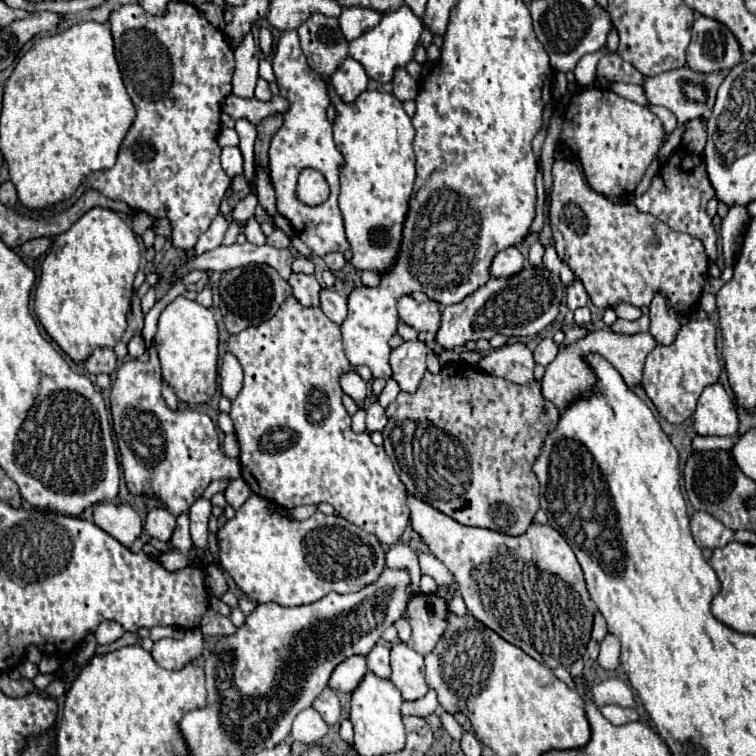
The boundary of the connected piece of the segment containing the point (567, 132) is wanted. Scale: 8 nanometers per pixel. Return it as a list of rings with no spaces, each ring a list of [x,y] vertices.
[[[593,87],[571,99],[559,141],[571,149],[581,167],[585,165],[585,179],[593,191],[605,197],[621,197],[635,191],[665,139],[661,119],[647,107],[623,99],[609,89]]]

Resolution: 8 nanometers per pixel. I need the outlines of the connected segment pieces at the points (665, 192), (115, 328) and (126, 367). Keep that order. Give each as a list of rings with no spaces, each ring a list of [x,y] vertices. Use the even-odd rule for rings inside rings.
[[[677,149],[673,153],[673,157],[669,157],[669,161],[653,177],[649,191],[643,193],[641,197],[633,197],[633,203],[641,211],[651,213],[657,219],[661,219],[663,223],[667,223],[673,231],[689,233],[689,235],[701,239],[701,243],[705,245],[707,257],[713,261],[713,259],[717,259],[717,233],[713,229],[711,217],[705,211],[707,201],[713,197],[715,197],[715,191],[707,179],[703,157],[701,155],[689,155],[683,149]]]
[[[93,207],[89,209],[69,231],[57,235],[53,239],[51,251],[41,265],[41,279],[35,289],[35,305],[33,311],[49,337],[75,361],[83,363],[89,359],[93,349],[109,347],[113,349],[115,343],[121,339],[127,323],[127,313],[131,309],[131,295],[133,295],[133,279],[139,271],[141,249],[135,239],[131,225],[115,211]]]
[[[153,345],[149,359],[133,359],[123,363],[117,369],[115,381],[111,385],[111,413],[113,413],[113,427],[115,437],[121,453],[121,467],[127,481],[127,487],[131,493],[155,493],[159,495],[167,509],[177,513],[187,513],[189,507],[203,495],[203,491],[209,487],[213,479],[237,479],[241,477],[241,465],[239,459],[227,457],[221,453],[219,447],[219,435],[215,431],[213,421],[195,409],[187,411],[171,411],[165,405],[165,399],[161,397],[161,365],[157,357],[157,347]]]

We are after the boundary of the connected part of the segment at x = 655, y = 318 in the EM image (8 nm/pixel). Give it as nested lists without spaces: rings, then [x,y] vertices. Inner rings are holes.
[[[655,293],[653,301],[649,305],[649,317],[651,317],[651,329],[649,333],[655,337],[659,345],[671,345],[681,329],[677,321],[675,309],[669,305],[667,297],[663,293]]]

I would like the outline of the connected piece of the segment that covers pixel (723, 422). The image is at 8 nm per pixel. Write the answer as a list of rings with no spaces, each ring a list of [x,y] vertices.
[[[721,383],[705,387],[697,401],[693,415],[693,429],[697,435],[721,435],[731,437],[737,433],[737,409],[731,395],[723,389]]]

